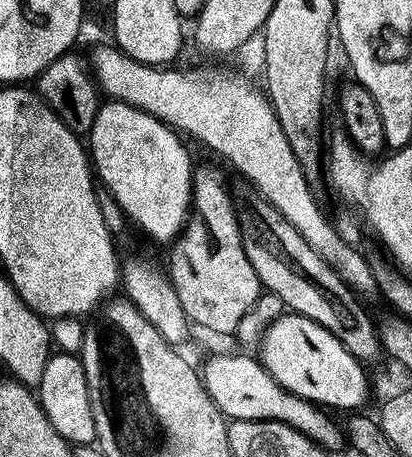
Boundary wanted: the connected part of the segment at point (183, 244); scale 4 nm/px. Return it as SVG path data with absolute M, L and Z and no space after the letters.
M202 171L192 182L191 214L171 245L168 279L191 323L222 336L237 331L241 318L264 290L243 248L242 233L223 180L212 172Z

